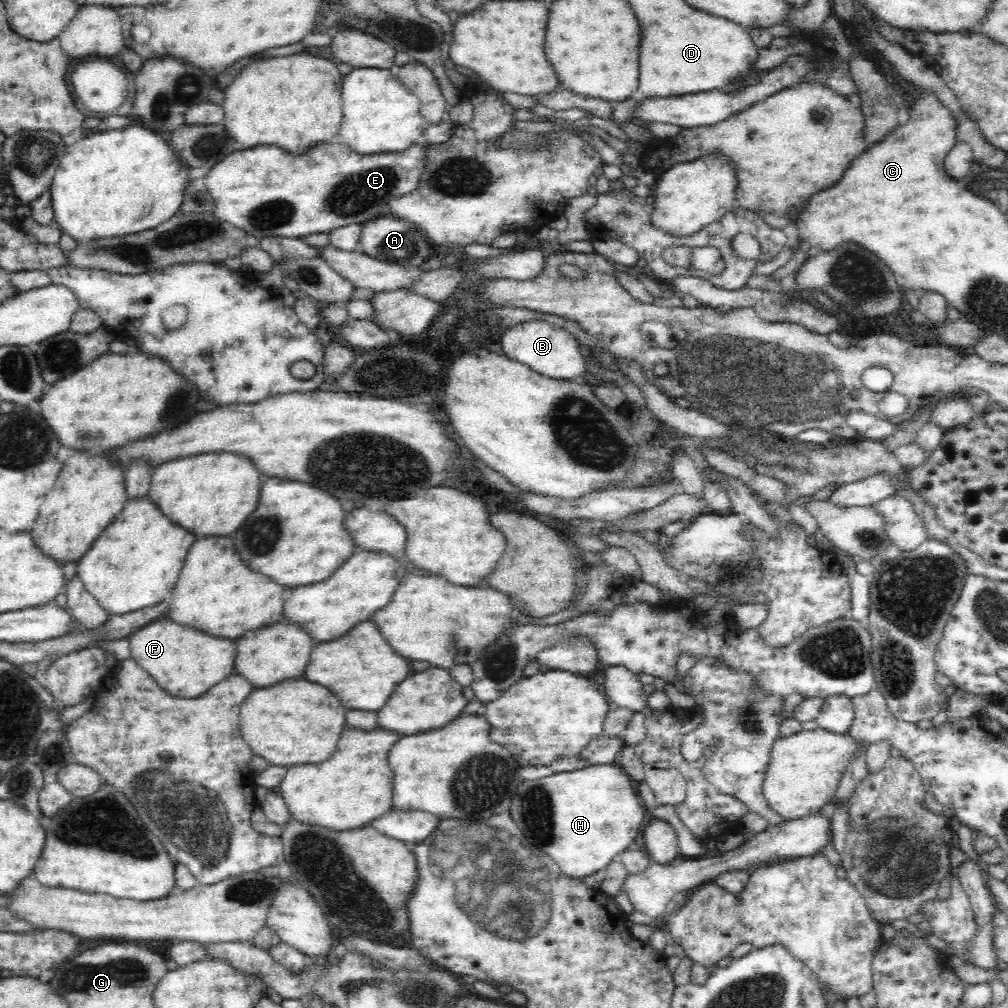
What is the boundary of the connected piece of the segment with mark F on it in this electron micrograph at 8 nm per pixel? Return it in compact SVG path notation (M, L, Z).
M166 616L128 635L130 659L143 668L170 696L198 698L234 672L234 641L214 638L195 628L171 622Z

